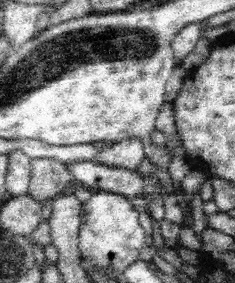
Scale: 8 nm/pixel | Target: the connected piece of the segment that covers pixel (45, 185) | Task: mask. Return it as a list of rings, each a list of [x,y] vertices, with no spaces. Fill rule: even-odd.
[[[54,158],[32,159],[28,193],[43,204],[49,199],[55,200],[60,192],[70,186],[72,180],[75,181],[67,170],[66,163]]]

